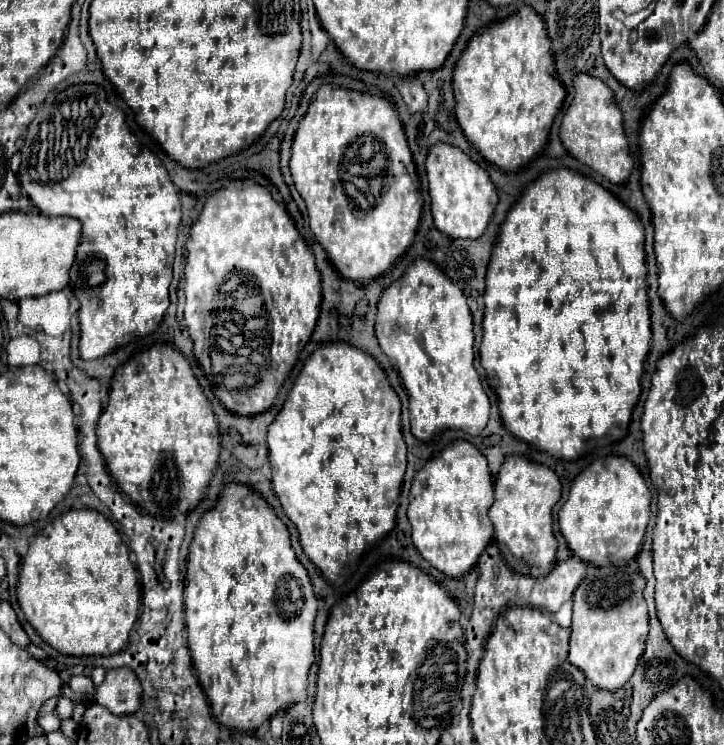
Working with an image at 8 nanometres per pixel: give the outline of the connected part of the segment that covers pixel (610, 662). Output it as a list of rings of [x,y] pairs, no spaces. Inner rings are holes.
[[[627,564],[595,568],[593,574],[585,576],[579,588],[573,594],[573,624],[571,624],[571,640],[569,640],[569,662],[583,670],[587,680],[601,690],[617,690],[621,688],[631,674],[635,672],[637,660],[645,650],[647,638],[647,604],[643,600],[645,578],[637,570]]]

